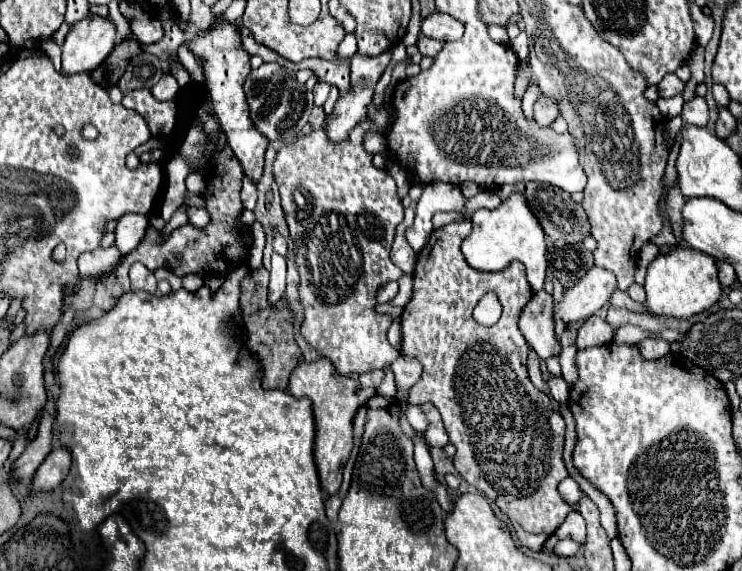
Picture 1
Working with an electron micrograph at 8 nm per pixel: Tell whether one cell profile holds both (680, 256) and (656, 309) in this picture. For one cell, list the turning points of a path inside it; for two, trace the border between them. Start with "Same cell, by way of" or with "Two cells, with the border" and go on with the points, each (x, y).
Same cell, by way of (686, 268)

